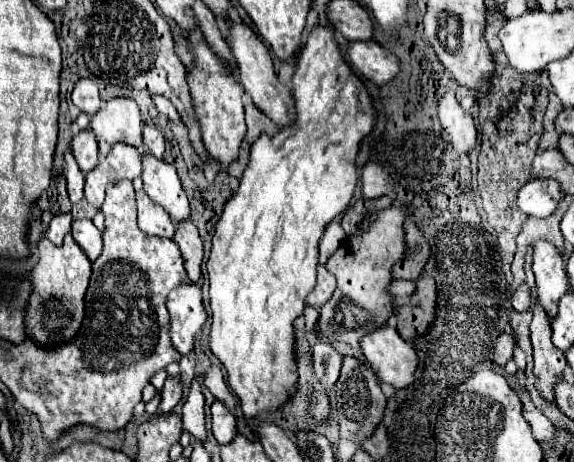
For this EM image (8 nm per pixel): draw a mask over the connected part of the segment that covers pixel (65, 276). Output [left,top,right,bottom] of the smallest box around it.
[26,235,90,345]

